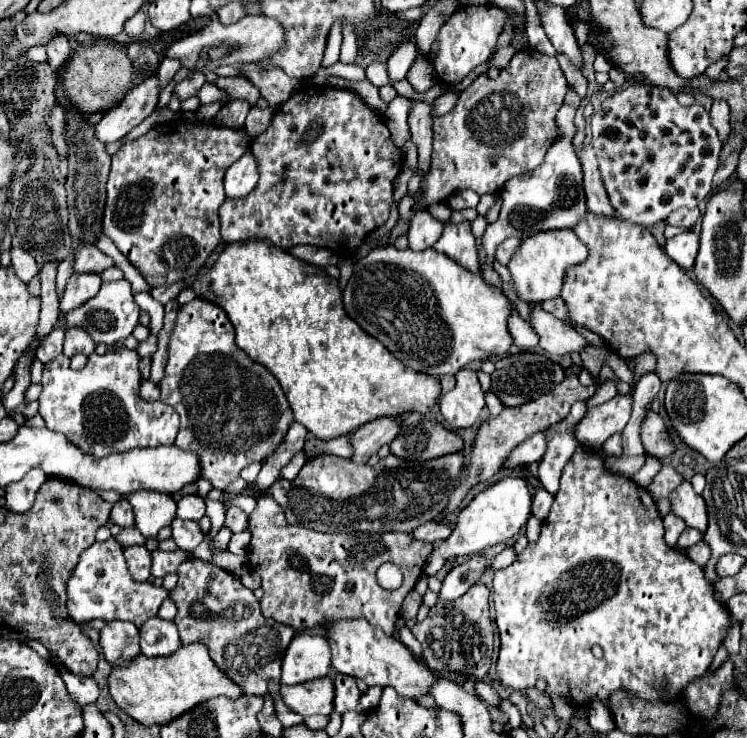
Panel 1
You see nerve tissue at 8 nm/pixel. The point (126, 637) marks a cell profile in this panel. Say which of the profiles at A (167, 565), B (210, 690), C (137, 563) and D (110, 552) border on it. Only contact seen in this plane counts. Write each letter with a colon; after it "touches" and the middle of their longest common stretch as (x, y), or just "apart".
A: apart
B: touches (127, 665)
C: apart
D: touches (126, 621)

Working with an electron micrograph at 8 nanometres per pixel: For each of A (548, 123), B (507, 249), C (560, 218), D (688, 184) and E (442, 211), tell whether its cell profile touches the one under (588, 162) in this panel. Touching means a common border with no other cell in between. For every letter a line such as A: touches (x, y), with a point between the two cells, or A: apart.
A: apart
B: apart
C: touches (582, 180)
D: touches (602, 180)
E: apart

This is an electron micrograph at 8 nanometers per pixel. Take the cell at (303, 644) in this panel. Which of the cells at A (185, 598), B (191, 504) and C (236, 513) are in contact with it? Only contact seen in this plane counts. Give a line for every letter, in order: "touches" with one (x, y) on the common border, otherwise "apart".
A: touches (284, 656)
B: apart
C: apart

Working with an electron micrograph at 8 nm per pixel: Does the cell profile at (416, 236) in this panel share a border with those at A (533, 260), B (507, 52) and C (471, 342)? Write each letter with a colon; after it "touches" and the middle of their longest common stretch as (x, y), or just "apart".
A: apart
B: apart
C: touches (418, 250)

